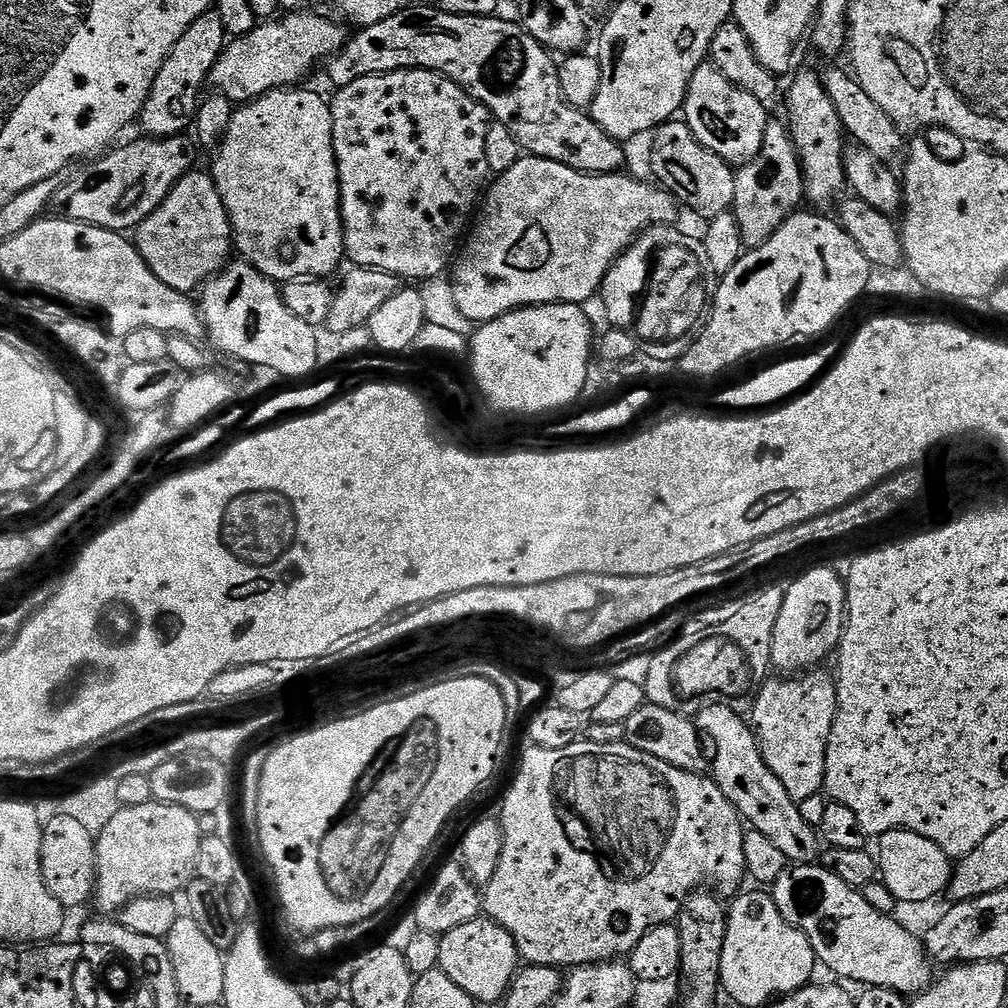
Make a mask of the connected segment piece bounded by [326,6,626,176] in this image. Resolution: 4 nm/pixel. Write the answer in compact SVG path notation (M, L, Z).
M436 6L405 8L403 12L382 22L361 27L357 36L356 33L349 35L344 49L327 61L328 76L336 83L337 89L342 89L363 76L397 72L403 68L425 68L431 72L440 72L462 86L470 98L486 106L491 119L506 126L506 130L518 138L525 153L570 166L579 172L591 172L594 176L600 176L603 172L620 172L626 164L621 141L610 137L585 109L575 108L566 102L562 86L558 86L558 64L553 53L542 47L515 19L500 19L499 15L459 16Z

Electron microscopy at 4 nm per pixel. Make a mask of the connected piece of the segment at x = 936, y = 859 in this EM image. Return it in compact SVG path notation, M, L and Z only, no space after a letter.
M899 828L877 837L876 844L877 869L881 883L894 894L897 903L920 904L947 889L952 878L952 862L941 847L935 846L930 839Z

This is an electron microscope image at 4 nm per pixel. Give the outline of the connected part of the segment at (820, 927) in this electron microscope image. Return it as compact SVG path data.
M816 862L789 866L770 886L770 895L782 918L786 918L790 926L800 928L802 934L806 934L817 961L823 967L825 964L834 975L841 976L836 977L841 981L853 980L859 986L870 988L889 988L901 992L905 998L923 992L932 983L934 964L924 951L921 937L907 932L898 921L892 920L896 918L891 915L874 910L874 906L866 902L861 889L846 886L846 882L842 882L842 878L838 878L838 874L834 874L829 868Z

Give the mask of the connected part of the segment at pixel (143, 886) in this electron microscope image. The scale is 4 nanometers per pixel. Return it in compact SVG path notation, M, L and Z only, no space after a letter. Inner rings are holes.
M149 802L121 806L96 836L94 904L104 911L101 913L119 913L138 896L171 897L187 888L196 876L200 822L199 815L180 805Z

